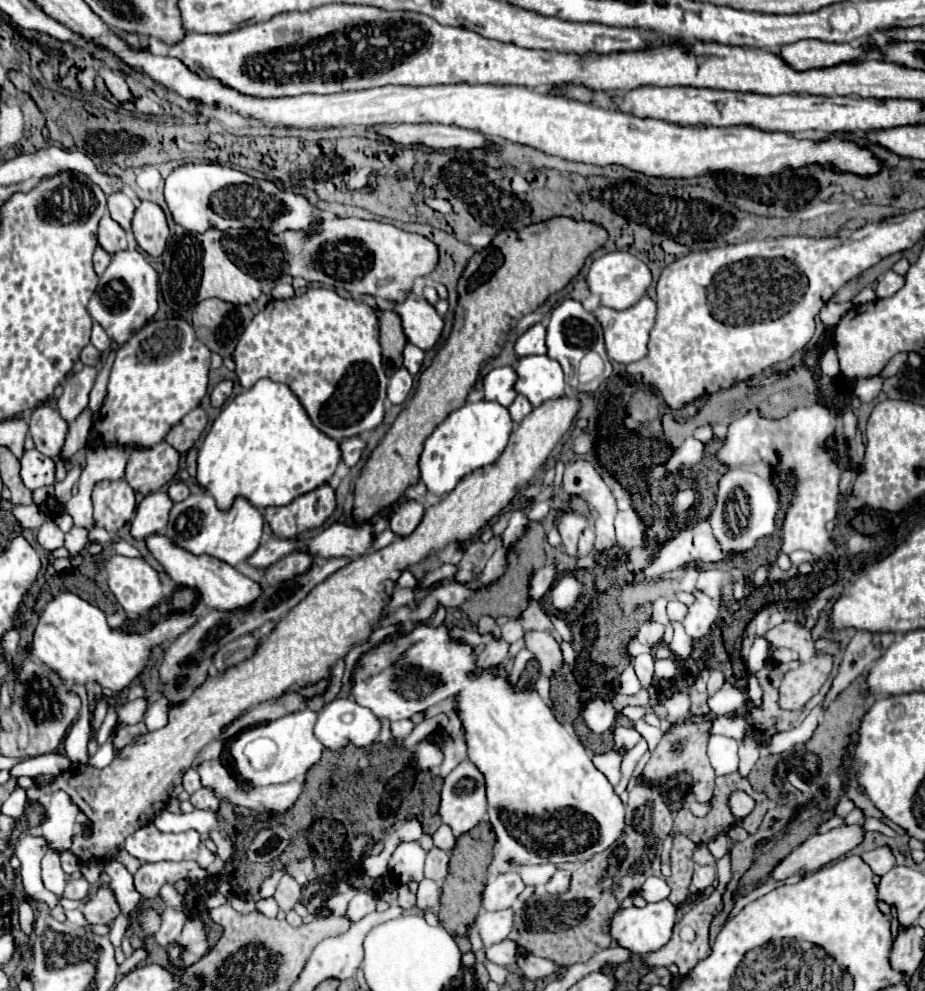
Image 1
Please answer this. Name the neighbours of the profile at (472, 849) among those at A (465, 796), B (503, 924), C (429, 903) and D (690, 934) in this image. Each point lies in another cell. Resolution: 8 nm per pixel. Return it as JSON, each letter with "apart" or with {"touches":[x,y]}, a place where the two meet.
{"A":{"touches":[470,829]},"B":{"touches":[477,916]},"C":{"touches":[439,898]},"D":"apart"}

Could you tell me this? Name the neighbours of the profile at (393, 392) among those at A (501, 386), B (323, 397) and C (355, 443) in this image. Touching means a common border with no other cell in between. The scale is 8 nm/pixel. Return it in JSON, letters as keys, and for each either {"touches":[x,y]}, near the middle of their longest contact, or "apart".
{"A":"apart","B":{"touches":[386,389]},"C":"apart"}

